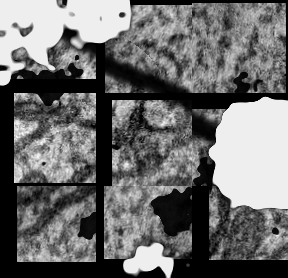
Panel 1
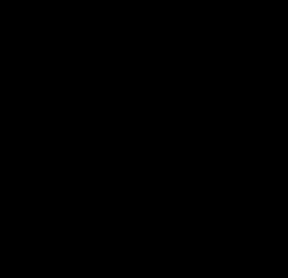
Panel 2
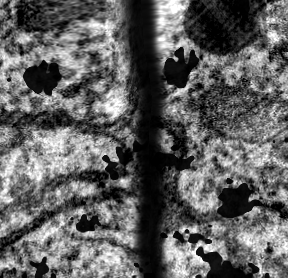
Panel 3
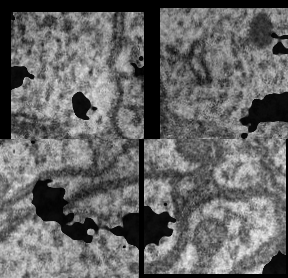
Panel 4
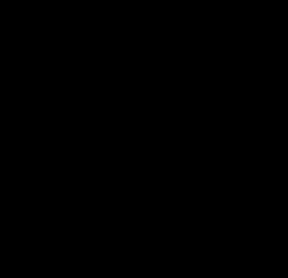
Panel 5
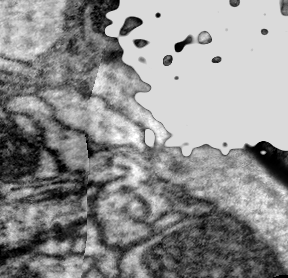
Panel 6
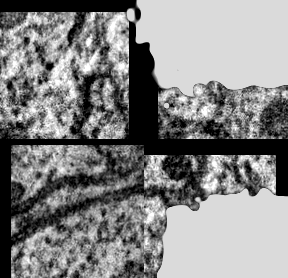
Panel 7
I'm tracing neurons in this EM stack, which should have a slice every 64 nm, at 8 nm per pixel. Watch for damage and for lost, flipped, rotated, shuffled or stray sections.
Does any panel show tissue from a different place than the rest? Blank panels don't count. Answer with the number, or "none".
6

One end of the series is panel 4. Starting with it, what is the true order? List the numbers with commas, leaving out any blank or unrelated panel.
4, 1, 7, 3

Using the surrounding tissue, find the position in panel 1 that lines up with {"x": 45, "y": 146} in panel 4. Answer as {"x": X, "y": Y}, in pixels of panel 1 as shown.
{"x": 83, "y": 141}

